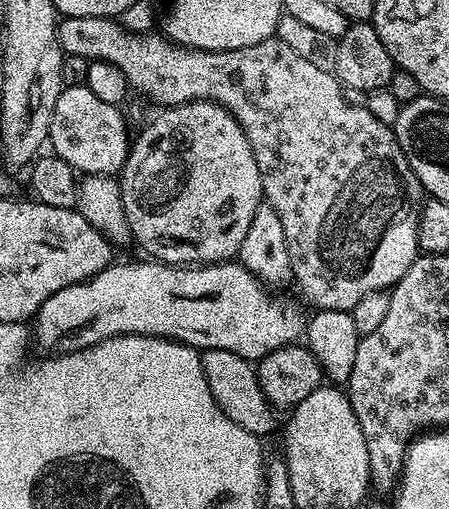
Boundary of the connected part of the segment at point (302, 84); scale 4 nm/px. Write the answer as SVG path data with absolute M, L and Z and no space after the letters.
M62 16L57 22L57 38L61 44L62 53L68 55L74 53L80 57L87 57L90 61L106 61L111 63L115 67L119 67L119 71L123 71L123 75L129 80L130 90L134 94L142 93L149 101L154 101L157 107L168 107L170 105L182 105L188 101L214 101L217 105L223 106L227 112L232 115L239 123L239 127L243 127L243 135L247 135L247 143L251 143L251 151L255 155L255 163L259 167L259 175L261 176L261 192L264 200L268 204L272 205L274 211L279 215L279 219L283 219L283 235L287 239L287 247L289 248L289 262L293 268L293 281L295 285L301 288L301 293L306 297L307 300L313 304L314 310L318 309L330 309L331 311L352 311L355 307L355 303L359 303L359 299L363 299L363 295L371 295L372 293L380 293L382 291L392 290L393 286L397 284L399 279L403 279L403 275L411 267L411 263L417 260L419 256L419 246L417 240L419 239L419 223L421 222L421 210L423 208L423 190L421 188L421 180L415 175L413 168L409 166L409 160L407 155L399 147L397 137L393 134L392 128L388 124L380 122L379 119L371 113L368 107L364 104L352 105L345 96L347 96L346 90L343 88L340 81L337 80L336 76L328 69L320 69L315 67L315 63L307 63L307 59L303 59L303 55L295 55L295 51L291 51L291 47L287 47L287 43L277 40L276 36L269 37L266 41L260 41L255 43L251 47L235 47L234 49L191 49L188 47L182 47L169 40L168 37L162 35L157 31L150 31L148 33L130 33L129 30L124 29L120 23L120 20L112 17L66 17Z

